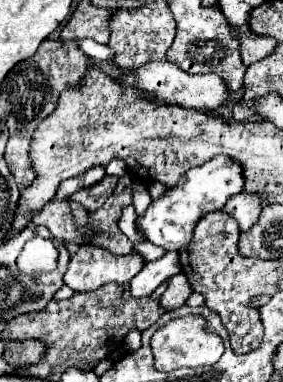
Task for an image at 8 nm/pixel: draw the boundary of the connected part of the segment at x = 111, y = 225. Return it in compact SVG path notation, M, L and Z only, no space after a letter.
M132 172L120 176L116 190L104 202L104 206L100 210L88 214L88 220L92 220L92 228L96 228L96 236L90 236L92 244L98 244L114 254L134 252L134 244L118 228L118 218L120 218L122 210L132 204L132 188L134 188L136 180L140 180L140 178L132 176Z

